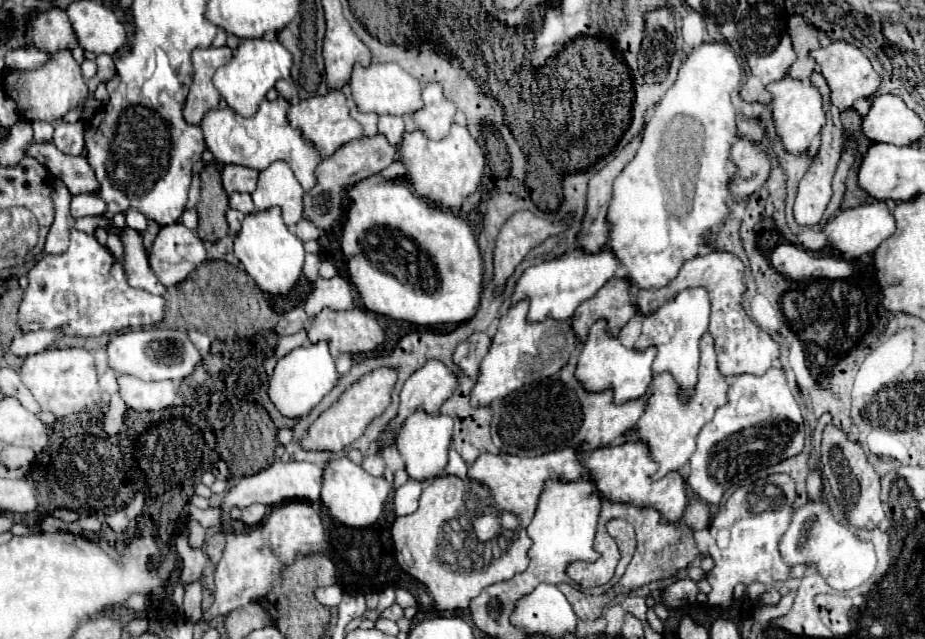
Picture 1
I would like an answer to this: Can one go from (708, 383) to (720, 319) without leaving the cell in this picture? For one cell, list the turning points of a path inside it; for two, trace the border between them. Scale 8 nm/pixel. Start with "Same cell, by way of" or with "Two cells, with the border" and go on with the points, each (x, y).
Two cells, with the border (708, 332), (714, 339), (719, 371), (729, 379)

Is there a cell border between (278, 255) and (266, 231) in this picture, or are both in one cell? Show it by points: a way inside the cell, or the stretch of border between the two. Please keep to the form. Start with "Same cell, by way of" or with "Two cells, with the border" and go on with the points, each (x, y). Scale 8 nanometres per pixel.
Same cell, by way of (269, 244)

